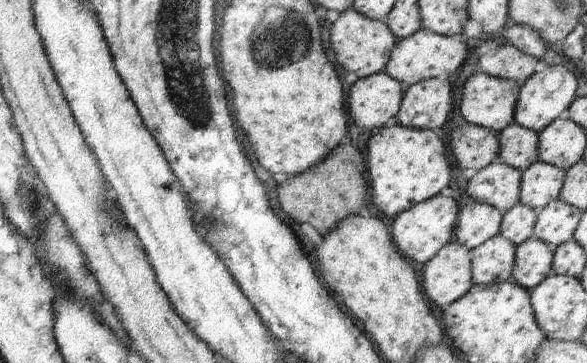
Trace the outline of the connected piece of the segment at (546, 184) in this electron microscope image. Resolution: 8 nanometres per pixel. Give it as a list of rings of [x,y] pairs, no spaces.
[[[537,162],[522,171],[520,203],[534,211],[555,201],[561,192],[565,171],[555,165]]]

